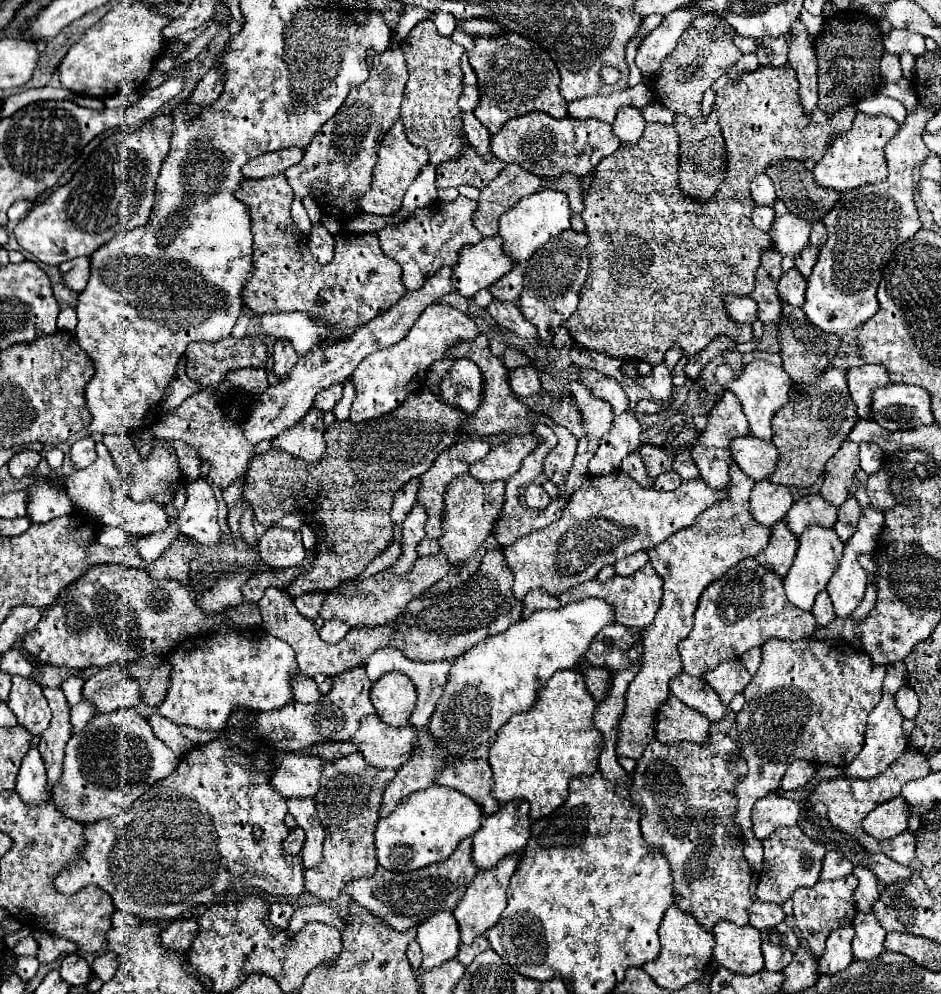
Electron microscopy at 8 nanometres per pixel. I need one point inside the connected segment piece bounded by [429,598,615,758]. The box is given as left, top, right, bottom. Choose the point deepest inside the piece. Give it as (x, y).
(490, 683)

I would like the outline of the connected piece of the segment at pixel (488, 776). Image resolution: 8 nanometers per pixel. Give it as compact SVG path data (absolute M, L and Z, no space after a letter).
M453 760L445 764L445 770L435 782L469 794L477 804L481 804L485 814L499 810L499 802L491 796L493 772L487 760Z

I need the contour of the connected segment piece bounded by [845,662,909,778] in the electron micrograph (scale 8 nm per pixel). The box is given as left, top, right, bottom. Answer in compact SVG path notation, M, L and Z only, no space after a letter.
M897 662L897 664L887 666L887 676L885 676L885 682L883 682L883 698L869 714L869 722L867 722L867 730L865 730L865 746L855 756L855 760L845 768L845 774L849 778L853 778L853 776L879 776L905 750L905 738L903 738L903 730L901 730L903 716L897 708L895 696L907 684L907 678L909 678L909 674L907 674L905 662Z

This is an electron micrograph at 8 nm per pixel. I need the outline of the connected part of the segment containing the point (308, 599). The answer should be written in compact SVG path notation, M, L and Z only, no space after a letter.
M311 592L311 594L305 594L305 596L299 596L295 598L295 606L299 610L301 616L309 618L309 620L315 620L321 612L321 606L323 606L323 600L325 600L325 594L327 592Z

